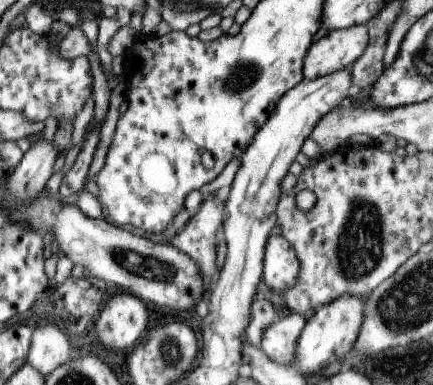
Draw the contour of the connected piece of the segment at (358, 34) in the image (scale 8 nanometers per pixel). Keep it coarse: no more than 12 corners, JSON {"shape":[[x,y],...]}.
{"shape":[[366,25],[331,30],[308,49],[303,77],[350,67],[367,49]]}

